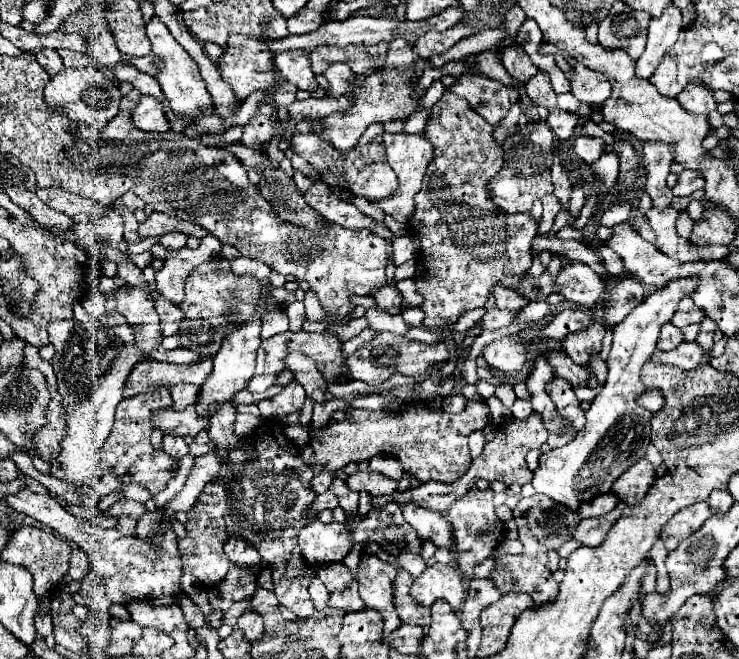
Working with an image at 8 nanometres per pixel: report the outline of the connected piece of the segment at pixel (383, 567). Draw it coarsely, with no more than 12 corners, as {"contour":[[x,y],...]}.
{"contour":[[361,556],[359,596],[383,616],[383,636],[401,626],[393,606],[397,566]]}

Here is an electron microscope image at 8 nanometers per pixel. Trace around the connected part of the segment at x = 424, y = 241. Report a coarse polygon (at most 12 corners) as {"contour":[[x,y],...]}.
{"contour":[[445,90],[409,236],[423,326],[532,265],[538,223],[489,198],[501,144]]}

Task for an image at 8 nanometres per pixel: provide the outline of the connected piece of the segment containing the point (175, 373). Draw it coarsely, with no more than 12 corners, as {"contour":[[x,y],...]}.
{"contour":[[205,358],[193,366],[137,362],[123,398],[151,386],[191,382],[201,386],[213,368]]}

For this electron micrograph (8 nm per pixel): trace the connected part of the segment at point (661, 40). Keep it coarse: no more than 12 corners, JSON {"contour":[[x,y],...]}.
{"contour":[[669,4],[651,18],[647,48],[637,76],[649,78],[677,42],[681,10]]}

